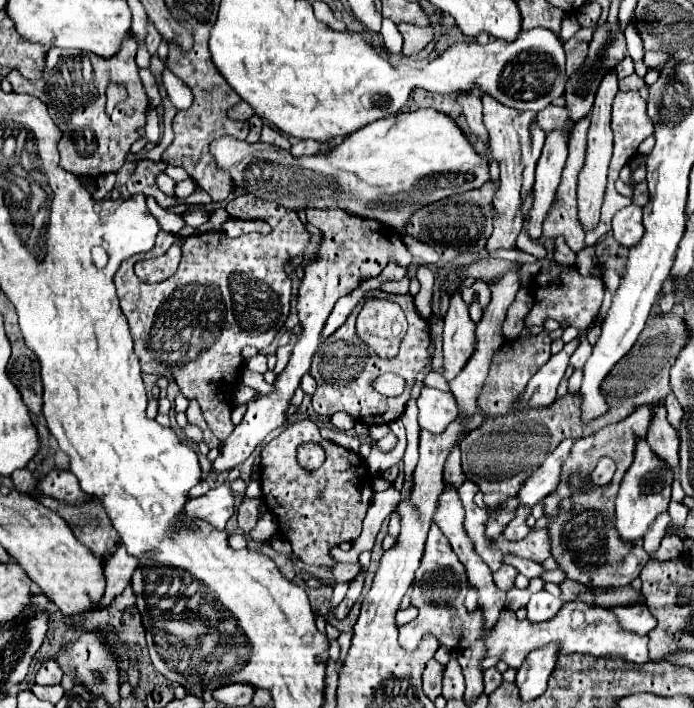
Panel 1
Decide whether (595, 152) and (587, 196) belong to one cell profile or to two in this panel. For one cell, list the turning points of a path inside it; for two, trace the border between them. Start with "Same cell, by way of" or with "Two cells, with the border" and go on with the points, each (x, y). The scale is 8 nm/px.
Same cell, by way of (591, 174)

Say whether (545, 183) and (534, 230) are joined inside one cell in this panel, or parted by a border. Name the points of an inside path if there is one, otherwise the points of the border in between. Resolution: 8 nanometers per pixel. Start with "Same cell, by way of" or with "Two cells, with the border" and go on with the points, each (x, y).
Same cell, by way of (540, 207)

